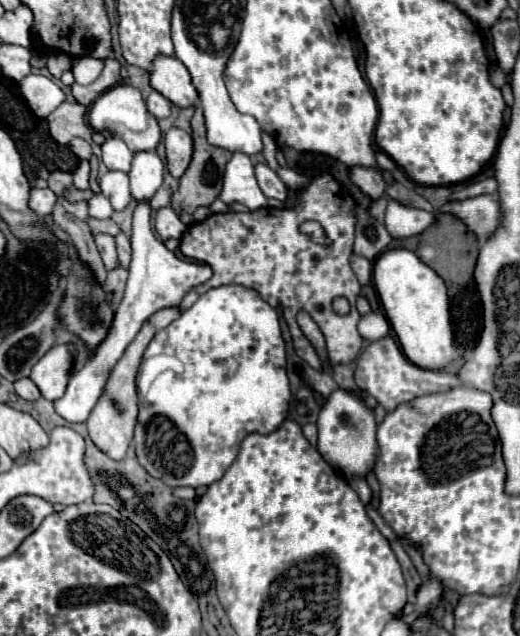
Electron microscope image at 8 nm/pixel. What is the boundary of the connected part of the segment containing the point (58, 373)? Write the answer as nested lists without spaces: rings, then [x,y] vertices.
[[[73,343],[55,345],[31,369],[29,377],[35,381],[35,385],[39,387],[41,395],[45,399],[57,401],[65,393],[65,383],[69,383],[69,377],[71,377],[75,351],[77,351],[77,347]]]

